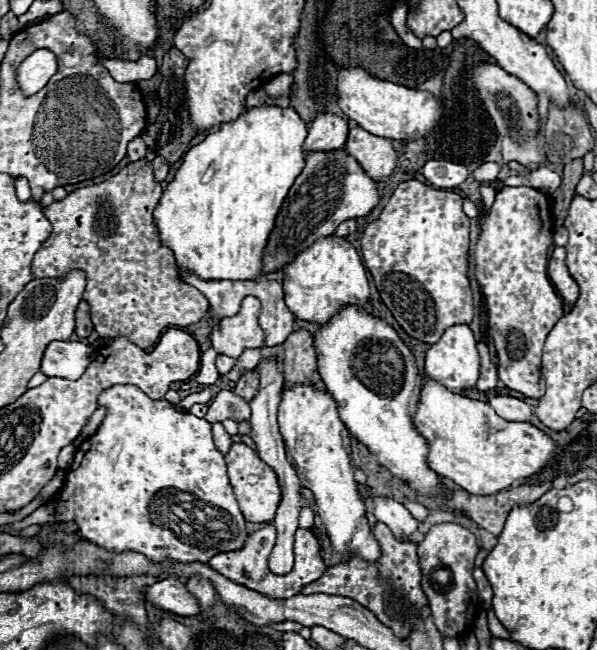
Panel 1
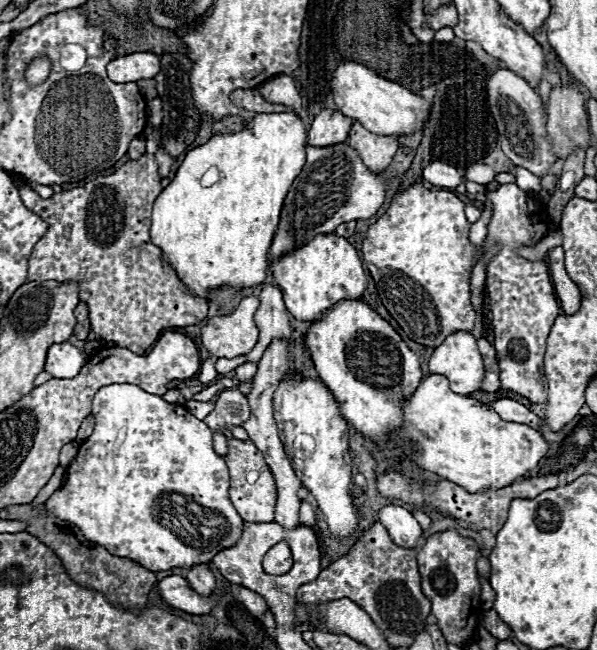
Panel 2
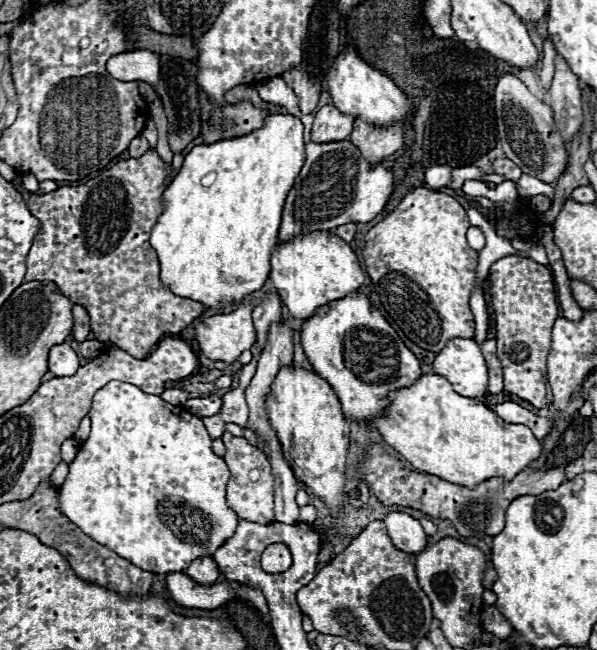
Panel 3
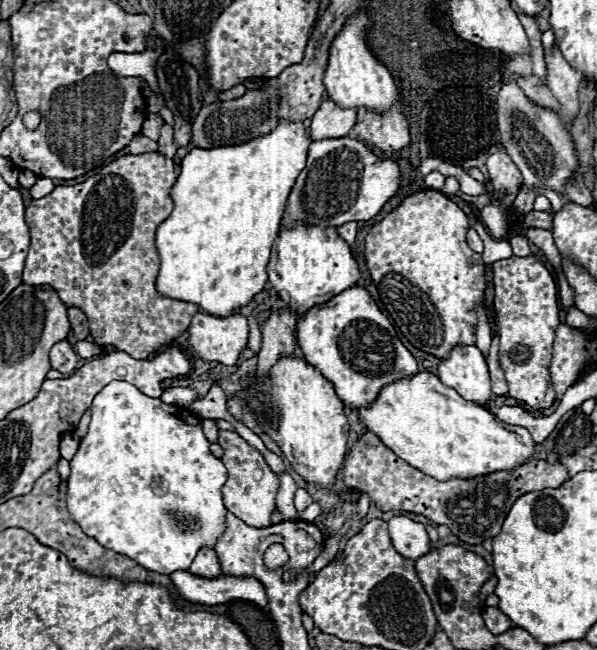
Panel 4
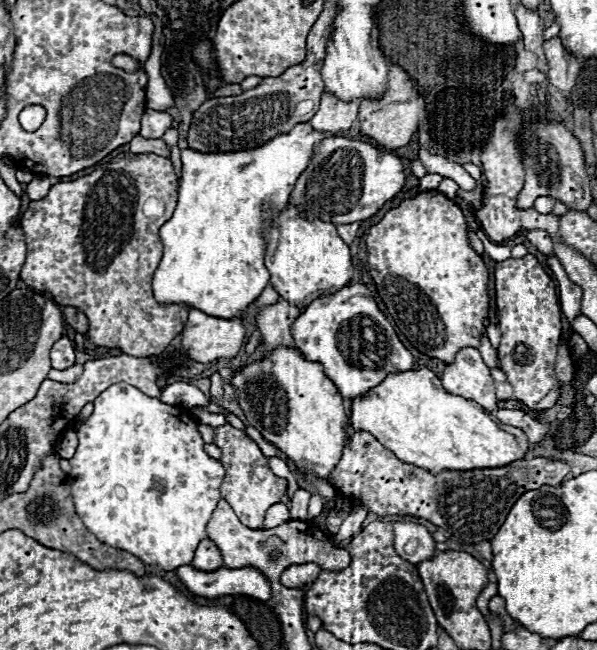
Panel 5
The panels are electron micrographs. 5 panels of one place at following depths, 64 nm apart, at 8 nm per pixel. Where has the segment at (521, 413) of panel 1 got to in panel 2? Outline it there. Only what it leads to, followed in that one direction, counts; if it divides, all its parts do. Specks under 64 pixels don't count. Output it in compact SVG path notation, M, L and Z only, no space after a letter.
M496 400L492 402L492 408L500 414L502 420L506 422L518 422L518 424L528 424L530 428L534 430L542 430L544 426L544 420L538 418L536 414L532 414L526 406L522 406L520 402L516 400Z

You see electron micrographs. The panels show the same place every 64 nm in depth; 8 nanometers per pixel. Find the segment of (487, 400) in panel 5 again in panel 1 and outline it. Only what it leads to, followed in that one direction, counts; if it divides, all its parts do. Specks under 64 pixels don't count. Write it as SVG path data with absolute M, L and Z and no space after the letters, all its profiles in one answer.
M464 324L458 326L450 326L440 342L432 344L432 348L426 352L426 360L424 360L424 372L434 378L440 380L446 388L450 390L468 390L468 388L476 388L476 382L480 378L480 358L478 358L478 350L476 350L476 338L472 334L472 330Z

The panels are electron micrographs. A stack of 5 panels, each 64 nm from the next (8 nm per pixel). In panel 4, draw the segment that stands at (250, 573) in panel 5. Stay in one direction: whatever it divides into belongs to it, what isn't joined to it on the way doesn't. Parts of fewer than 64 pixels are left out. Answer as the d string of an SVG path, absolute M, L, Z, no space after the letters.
M176 570L172 574L172 582L178 594L188 602L214 606L228 602L230 598L242 598L242 600L252 600L262 608L266 606L266 588L260 580L252 576L222 574L216 578L202 578L190 574L188 570Z

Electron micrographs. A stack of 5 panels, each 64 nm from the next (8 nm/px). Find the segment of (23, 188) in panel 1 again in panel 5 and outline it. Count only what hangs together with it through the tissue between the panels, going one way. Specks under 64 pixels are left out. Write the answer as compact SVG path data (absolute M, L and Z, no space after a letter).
M122 152L104 168L94 170L88 176L72 182L58 182L42 200L30 202L28 210L22 214L22 230L28 250L20 278L36 292L50 294L60 306L74 306L82 310L90 322L90 344L118 348L130 356L156 356L182 332L190 312L190 306L160 306L152 298L152 274L162 258L158 230L172 218L176 202L178 176L172 162L156 154Z

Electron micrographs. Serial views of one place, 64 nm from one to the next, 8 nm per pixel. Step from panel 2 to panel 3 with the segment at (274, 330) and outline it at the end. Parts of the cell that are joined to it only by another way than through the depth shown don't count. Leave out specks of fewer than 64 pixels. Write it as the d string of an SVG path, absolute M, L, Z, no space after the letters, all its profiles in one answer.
M268 294L268 298L259 306L256 306L252 313L252 320L257 333L259 349L263 350L268 335L268 326L272 322L282 320L282 304L278 294Z

